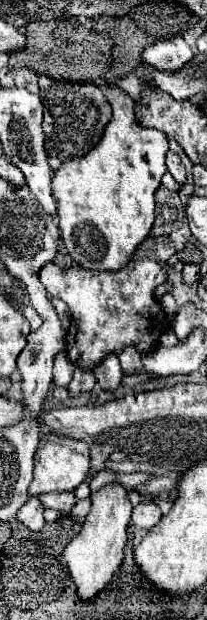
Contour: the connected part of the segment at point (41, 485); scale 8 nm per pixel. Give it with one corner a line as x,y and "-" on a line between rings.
63,434
41,436
39,448
35,452
35,478
29,486
29,496
39,496
43,492
65,492
75,490
89,474
89,444
83,440
73,440

